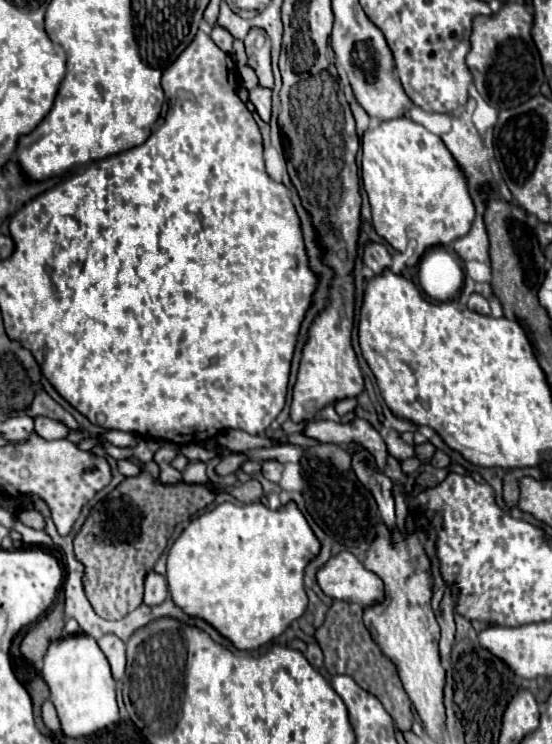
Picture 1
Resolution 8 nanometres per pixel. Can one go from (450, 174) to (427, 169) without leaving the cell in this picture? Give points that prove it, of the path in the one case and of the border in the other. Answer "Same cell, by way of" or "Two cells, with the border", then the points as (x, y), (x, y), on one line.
Same cell, by way of (436, 176)

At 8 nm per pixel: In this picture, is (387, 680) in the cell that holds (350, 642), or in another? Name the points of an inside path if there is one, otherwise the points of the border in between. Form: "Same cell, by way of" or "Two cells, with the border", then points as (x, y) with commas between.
Same cell, by way of (363, 666)

